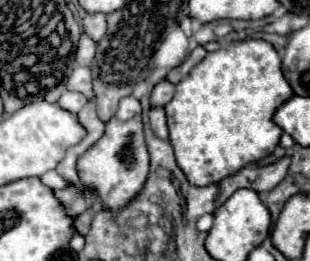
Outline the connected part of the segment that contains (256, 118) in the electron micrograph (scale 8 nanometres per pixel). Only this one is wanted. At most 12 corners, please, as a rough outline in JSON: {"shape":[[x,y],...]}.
{"shape":[[265,40],[209,52],[165,104],[209,186],[269,156],[293,96]]}

